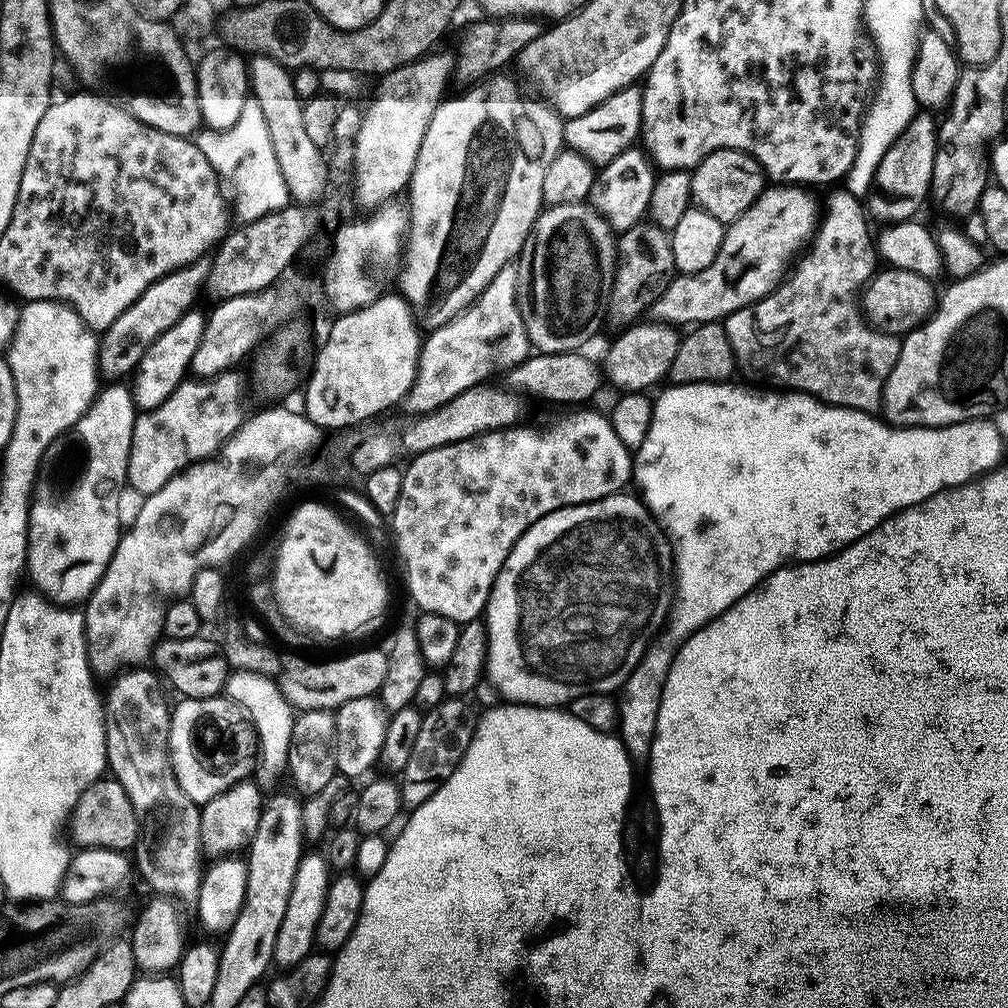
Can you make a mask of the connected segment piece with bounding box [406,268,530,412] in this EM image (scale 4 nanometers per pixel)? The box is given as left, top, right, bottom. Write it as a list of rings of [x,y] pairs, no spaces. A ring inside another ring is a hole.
[[[517,268],[512,272],[512,276],[504,276],[503,270],[498,270],[494,274],[496,280],[508,280],[504,288],[500,284],[493,284],[491,281],[482,290],[482,294],[476,297],[476,301],[464,312],[458,313],[450,322],[446,322],[440,328],[433,328],[427,333],[426,343],[422,348],[422,359],[416,374],[416,382],[412,386],[411,392],[406,397],[406,405],[412,412],[432,412],[435,408],[440,408],[443,404],[451,405],[457,396],[471,388],[483,385],[491,378],[495,372],[507,374],[513,368],[517,368],[522,361],[527,360],[530,355],[530,345],[524,319],[520,313],[520,302],[516,298],[518,290]]]

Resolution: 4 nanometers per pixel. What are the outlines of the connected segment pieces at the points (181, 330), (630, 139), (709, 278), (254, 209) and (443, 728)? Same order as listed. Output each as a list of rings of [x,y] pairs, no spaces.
[[[187,311],[184,316],[181,316],[178,323],[172,326],[166,334],[159,336],[144,351],[140,366],[134,373],[136,382],[132,382],[130,386],[137,409],[151,410],[162,402],[166,402],[166,398],[170,398],[170,394],[174,394],[174,390],[178,385],[183,384],[189,375],[195,351],[198,350],[199,343],[202,342],[206,321],[205,313],[196,311]]]
[[[629,86],[606,98],[598,107],[590,109],[586,114],[570,116],[564,120],[564,143],[582,154],[592,164],[603,166],[608,164],[618,154],[633,147],[641,135],[642,102],[644,93],[639,87]]]
[[[774,184],[767,187],[750,210],[746,211],[725,229],[722,246],[714,262],[704,271],[678,274],[662,294],[662,298],[648,313],[651,321],[669,323],[673,326],[695,326],[717,323],[727,319],[730,313],[762,299],[776,288],[783,279],[782,266],[805,247],[818,222],[818,204],[810,200],[797,185]]]
[[[255,97],[248,98],[242,106],[238,122],[221,136],[223,136],[222,158],[226,165],[223,168],[221,166],[220,174],[223,183],[230,184],[228,194],[231,198],[230,204],[235,219],[237,216],[241,223],[252,223],[269,212],[287,207],[290,202],[288,187],[285,186],[281,167],[278,166],[277,154],[274,152],[273,142],[270,140],[265,115]]]
[[[445,698],[441,704],[427,709],[422,718],[418,738],[410,750],[410,758],[403,772],[399,773],[398,783],[404,799],[404,808],[411,810],[426,802],[454,774],[462,762],[466,750],[476,733],[477,713],[472,713],[469,701],[464,698]]]

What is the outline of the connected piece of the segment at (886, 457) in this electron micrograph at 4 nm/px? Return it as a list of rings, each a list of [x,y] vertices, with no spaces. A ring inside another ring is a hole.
[[[725,382],[722,384],[677,384],[675,386],[668,386],[668,389],[666,389],[660,397],[655,397],[652,406],[652,425],[646,434],[646,442],[642,442],[642,446],[635,449],[634,452],[634,480],[635,483],[640,483],[640,489],[638,489],[639,495],[642,497],[644,504],[648,507],[649,512],[656,517],[661,529],[666,533],[672,545],[674,573],[676,572],[676,601],[672,604],[672,617],[668,620],[668,629],[666,629],[665,632],[657,638],[657,640],[655,637],[655,639],[649,643],[648,647],[644,649],[644,654],[636,664],[636,669],[629,674],[626,678],[626,682],[622,685],[622,693],[624,692],[624,697],[619,697],[618,700],[618,707],[620,709],[618,740],[622,745],[623,751],[627,752],[628,755],[632,757],[633,761],[636,762],[643,761],[652,751],[652,735],[656,733],[656,719],[658,718],[658,710],[660,709],[660,699],[664,693],[664,683],[668,677],[670,666],[676,657],[676,651],[678,651],[680,649],[680,645],[683,644],[684,641],[689,640],[689,638],[692,637],[699,628],[706,626],[726,610],[730,610],[730,606],[734,606],[734,602],[738,602],[746,594],[750,594],[772,572],[777,572],[777,570],[789,564],[795,564],[806,560],[822,560],[825,556],[832,556],[835,552],[840,552],[843,548],[851,546],[854,541],[858,538],[862,538],[870,530],[877,528],[877,526],[888,516],[895,516],[903,512],[906,508],[913,508],[915,504],[921,504],[922,501],[929,500],[934,494],[944,491],[945,488],[957,488],[960,484],[967,484],[968,481],[976,479],[977,476],[982,476],[986,472],[993,471],[993,469],[1003,461],[1000,459],[1004,456],[1004,440],[1000,437],[999,430],[991,424],[993,421],[988,418],[983,420],[967,420],[966,422],[958,422],[957,424],[947,424],[945,428],[901,428],[899,426],[893,426],[885,422],[883,419],[877,418],[875,415],[867,412],[859,412],[853,408],[835,408],[832,404],[823,404],[821,400],[816,400],[812,396],[807,396],[804,392],[789,392],[787,390],[764,391],[768,393],[751,392],[748,388],[735,388],[734,385],[735,383]]]

